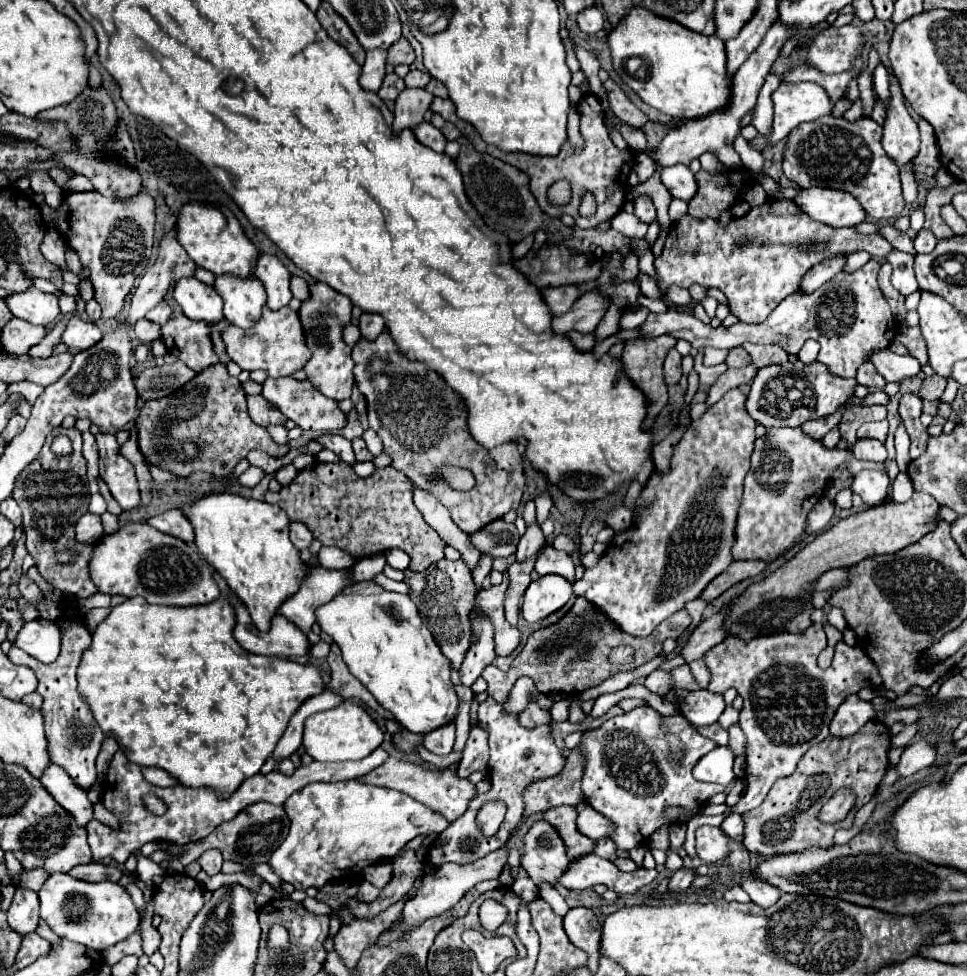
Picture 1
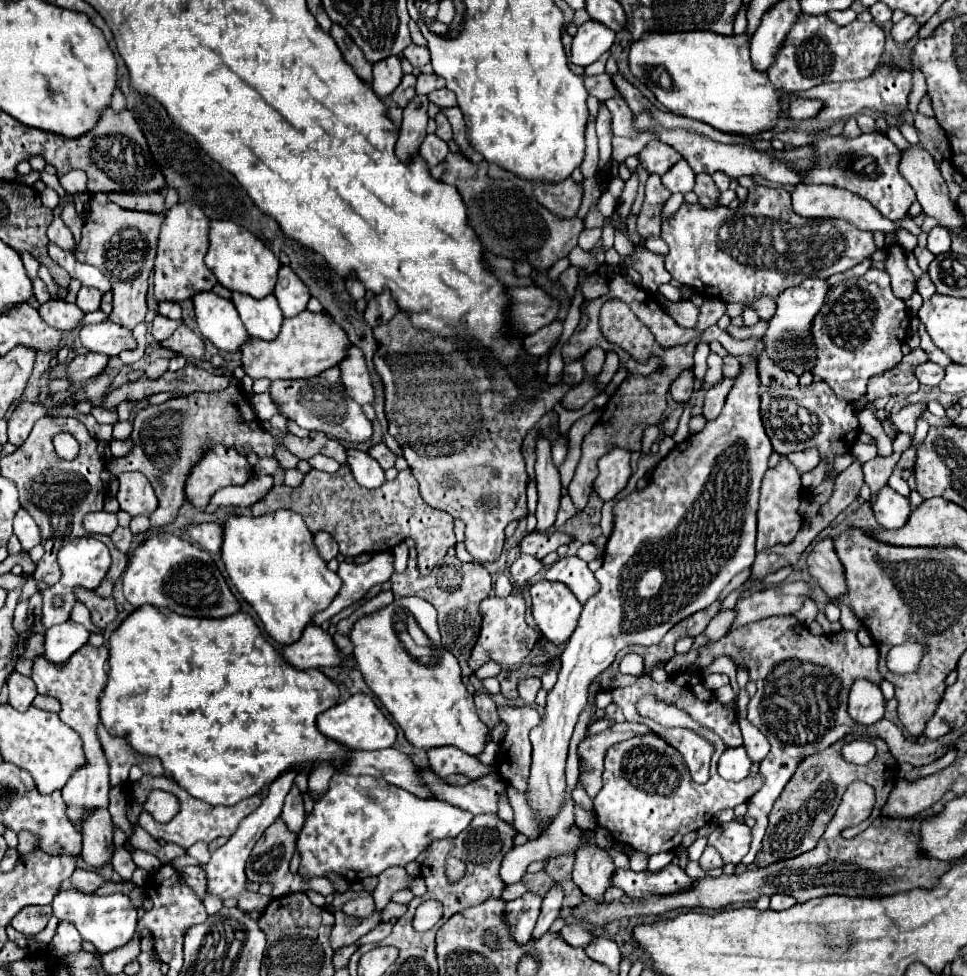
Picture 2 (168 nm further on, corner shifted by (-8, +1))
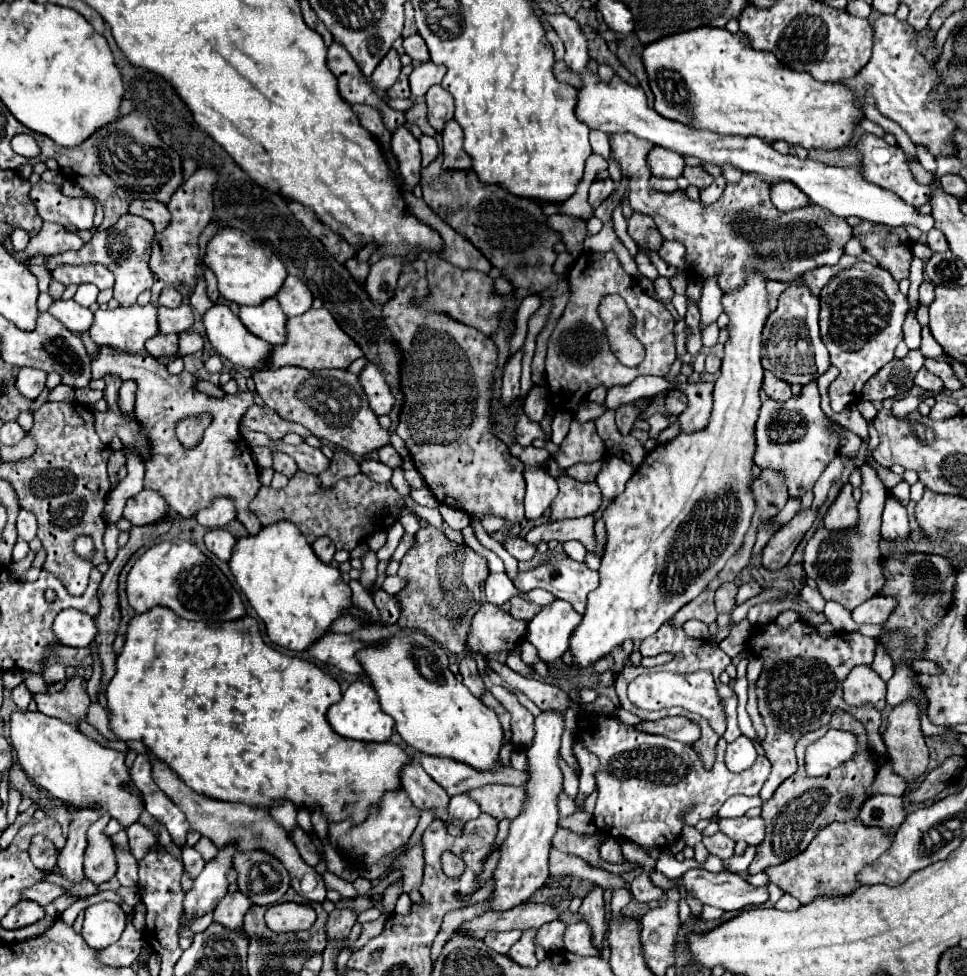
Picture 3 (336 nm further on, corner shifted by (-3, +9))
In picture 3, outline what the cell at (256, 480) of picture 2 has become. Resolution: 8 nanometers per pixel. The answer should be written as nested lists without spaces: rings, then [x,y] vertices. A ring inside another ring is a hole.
[[[220,497],[220,499],[214,499],[208,509],[202,509],[196,515],[196,521],[206,529],[216,529],[216,527],[220,529],[220,527],[228,525],[234,519],[234,515],[236,515],[234,501]]]

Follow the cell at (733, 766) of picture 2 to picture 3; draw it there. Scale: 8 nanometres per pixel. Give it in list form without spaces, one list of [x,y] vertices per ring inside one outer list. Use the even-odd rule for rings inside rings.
[[[740,735],[736,741],[728,743],[728,749],[726,749],[726,765],[734,773],[740,773],[740,771],[752,767],[752,763],[756,761],[756,757],[758,757],[756,747],[754,747],[754,743],[748,737]]]

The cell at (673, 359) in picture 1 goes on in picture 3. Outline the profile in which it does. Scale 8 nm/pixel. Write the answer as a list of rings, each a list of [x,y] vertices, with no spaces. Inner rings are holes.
[[[670,391],[666,397],[666,415],[680,415],[688,407],[688,399],[680,391]]]

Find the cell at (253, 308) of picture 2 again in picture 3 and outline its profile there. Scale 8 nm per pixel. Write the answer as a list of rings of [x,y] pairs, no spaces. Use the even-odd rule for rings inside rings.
[[[276,299],[264,301],[264,305],[258,307],[240,309],[240,321],[250,333],[272,345],[282,345],[286,341],[288,317],[284,315]]]

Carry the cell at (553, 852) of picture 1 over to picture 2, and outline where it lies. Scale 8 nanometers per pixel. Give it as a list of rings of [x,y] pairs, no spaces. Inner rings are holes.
[[[553,883],[553,887],[543,897],[541,915],[537,919],[533,937],[541,937],[551,927],[551,923],[559,917],[559,913],[561,913],[561,901],[563,901],[563,887],[561,887],[561,883]]]

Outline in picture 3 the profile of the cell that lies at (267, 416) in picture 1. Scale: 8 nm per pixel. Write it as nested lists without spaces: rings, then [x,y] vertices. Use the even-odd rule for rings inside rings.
[[[100,347],[92,359],[92,379],[100,379],[106,373],[118,375],[124,381],[132,379],[138,385],[134,413],[142,429],[148,431],[146,437],[150,443],[150,459],[146,461],[144,489],[160,493],[160,497],[164,497],[170,509],[184,519],[190,519],[198,511],[210,507],[212,499],[228,497],[234,501],[236,519],[248,529],[250,535],[256,535],[262,523],[248,509],[248,505],[260,489],[258,465],[252,459],[250,447],[242,440],[238,427],[235,426],[238,425],[238,417],[242,417],[244,411],[250,405],[254,405],[252,391],[212,397],[196,389],[196,377],[188,371],[182,371],[180,375],[170,375],[166,371],[166,365],[148,355],[126,355],[114,351],[112,347]],[[198,413],[210,413],[212,423],[204,431],[204,437],[198,447],[184,449],[174,433],[176,423],[188,415]]]

